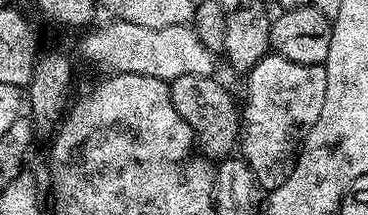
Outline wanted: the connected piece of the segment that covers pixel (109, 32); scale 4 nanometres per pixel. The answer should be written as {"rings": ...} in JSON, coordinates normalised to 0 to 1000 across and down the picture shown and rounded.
{"rings":[[[299,88],[269,135],[247,130],[215,200],[223,265],[266,321],[299,321],[302,344],[356,340],[359,349],[413,349],[413,367],[446,381],[489,367],[489,349],[584,353],[584,233],[571,228],[516,116],[478,126],[380,126],[380,107],[348,107]]]}

